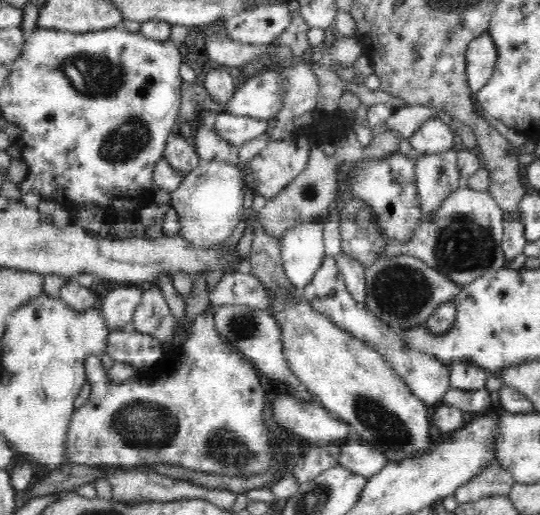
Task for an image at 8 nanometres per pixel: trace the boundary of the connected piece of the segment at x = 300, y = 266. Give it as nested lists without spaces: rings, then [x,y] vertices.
[[[324,217],[293,226],[279,239],[285,274],[296,288],[303,288],[312,282],[326,256],[322,225]]]

